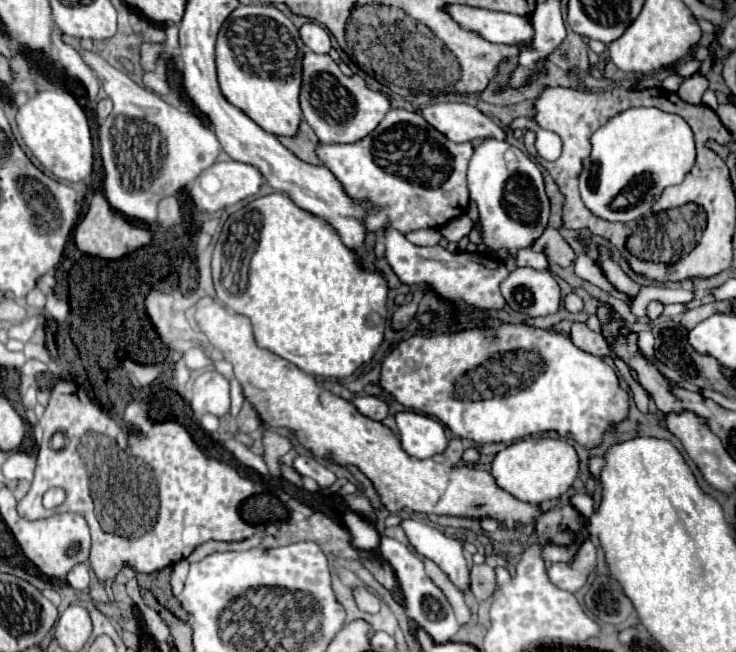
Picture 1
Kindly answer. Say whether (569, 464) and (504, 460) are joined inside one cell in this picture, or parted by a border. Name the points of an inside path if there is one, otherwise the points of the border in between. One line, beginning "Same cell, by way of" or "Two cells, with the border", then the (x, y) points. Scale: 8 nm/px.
Same cell, by way of (544, 475), (505, 474)

